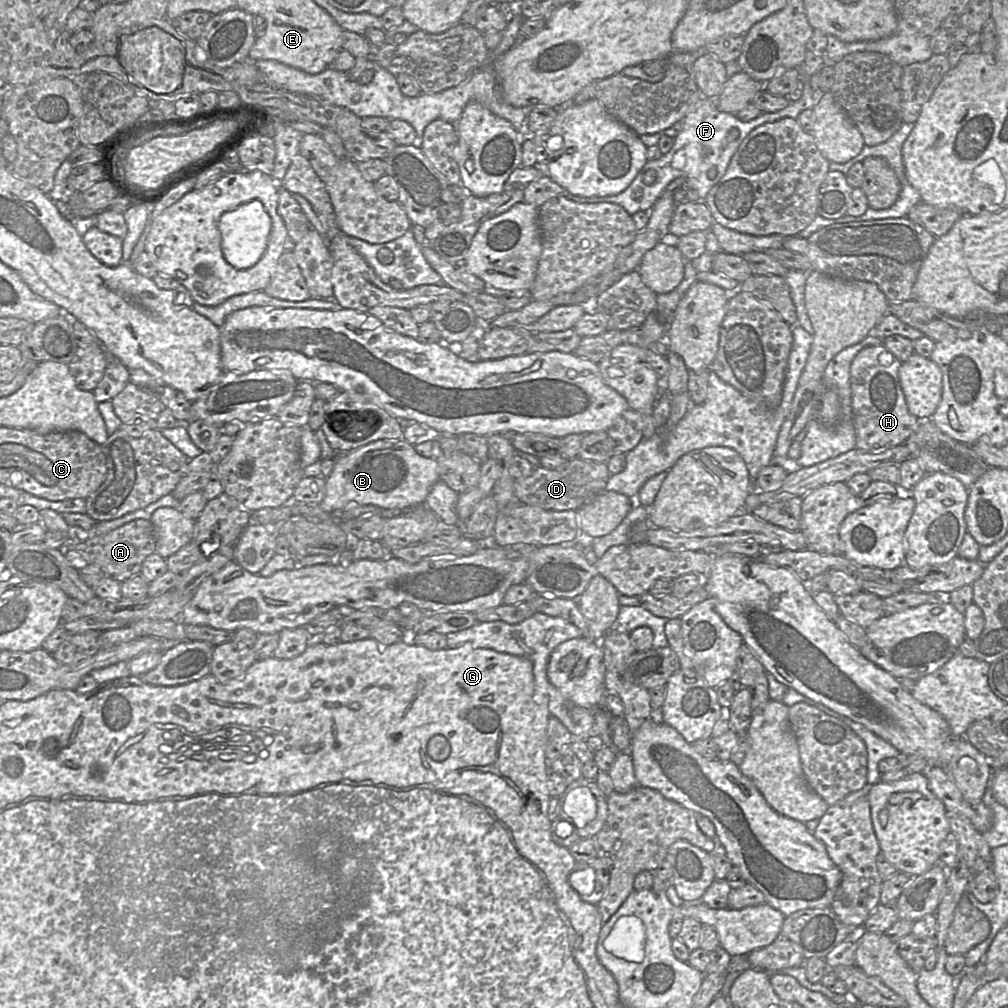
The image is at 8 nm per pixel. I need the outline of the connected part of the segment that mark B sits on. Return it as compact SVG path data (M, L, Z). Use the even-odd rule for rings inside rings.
M404 439L377 440L349 451L337 462L330 475L325 479L326 492L319 507L332 515L338 515L351 505L373 505L383 509L408 509L424 503L432 486L438 480L440 480L438 463L434 457L420 456L414 446Z

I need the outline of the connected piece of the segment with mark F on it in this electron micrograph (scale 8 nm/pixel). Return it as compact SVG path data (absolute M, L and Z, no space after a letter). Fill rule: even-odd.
M809 78L804 81L804 90L802 96L797 101L792 101L784 109L773 113L762 113L759 117L748 121L740 121L736 115L721 112L716 106L716 99L702 97L692 112L687 114L684 120L683 129L674 138L674 144L671 150L662 155L659 159L648 160L641 171L636 175L630 186L623 192L611 196L591 196L583 197L574 195L564 191L564 195L574 202L578 203L613 203L622 206L628 214L633 216L638 211L649 212L659 196L665 191L666 186L673 180L684 177L687 181L689 190L695 190L699 199L702 201L708 192L714 187L724 176L730 164L730 161L744 139L757 127L778 121L783 118L797 119L801 112L812 109L819 101L823 93L816 93L809 82ZM732 129L739 131L737 139L727 142L727 136ZM653 169L656 172L656 180L652 185L646 185L643 182L644 174L647 170ZM636 192L642 192L639 201L634 199Z

